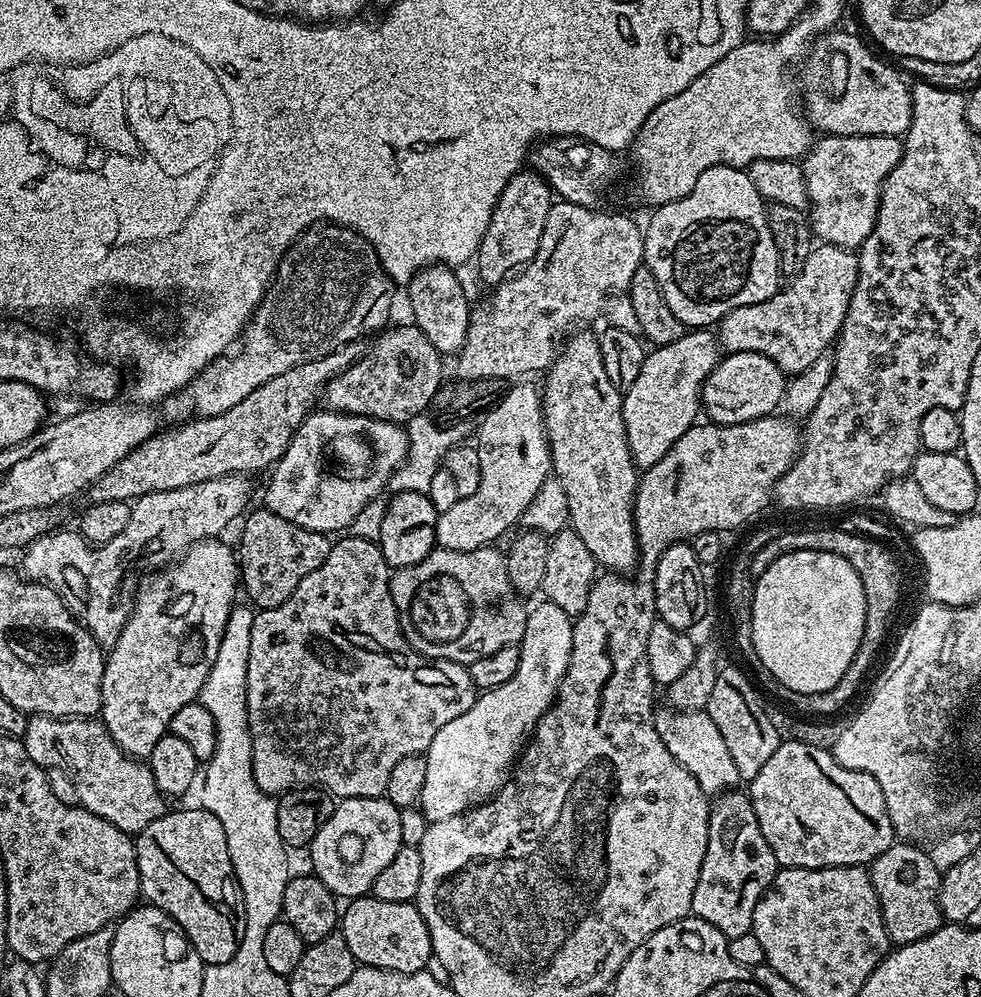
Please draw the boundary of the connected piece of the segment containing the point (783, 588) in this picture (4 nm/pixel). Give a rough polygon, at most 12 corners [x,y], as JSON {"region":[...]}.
{"region":[[833,552],[755,577],[753,642],[792,694],[858,654],[866,598]]}

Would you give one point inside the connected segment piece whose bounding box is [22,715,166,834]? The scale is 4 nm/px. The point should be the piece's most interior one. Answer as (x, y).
(120, 788)

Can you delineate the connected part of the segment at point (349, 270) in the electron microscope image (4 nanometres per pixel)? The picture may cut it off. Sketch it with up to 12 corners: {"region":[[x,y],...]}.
{"region":[[309,228],[242,343],[179,393],[217,416],[379,333],[392,279],[359,231]]}

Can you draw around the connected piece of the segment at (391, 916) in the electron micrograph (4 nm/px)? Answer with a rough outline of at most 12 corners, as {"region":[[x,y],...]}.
{"region":[[371,894],[338,920],[357,965],[423,972],[433,959],[415,903]]}

